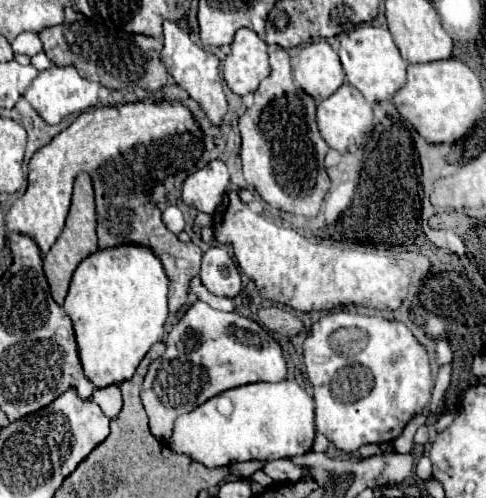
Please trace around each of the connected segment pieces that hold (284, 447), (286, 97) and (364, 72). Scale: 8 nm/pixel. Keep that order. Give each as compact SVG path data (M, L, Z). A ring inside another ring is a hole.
M284 380L278 384L256 382L256 384L246 384L240 388L226 390L220 396L214 396L202 406L194 408L192 412L178 416L168 446L170 450L178 454L186 454L194 462L200 462L206 468L220 468L220 466L230 466L234 462L246 462L246 460L278 460L296 454L306 454L312 448L314 436L316 436L314 398L308 396L306 390L300 388L294 380Z
M270 46L270 70L270 76L264 78L260 82L260 88L254 92L254 106L238 118L238 128L242 136L240 156L244 178L272 208L312 218L318 214L324 194L330 188L330 178L324 170L324 156L328 152L328 146L316 126L316 104L312 96L294 86L288 54L284 48Z
M358 26L348 34L340 34L338 56L344 66L344 84L352 84L368 102L392 100L404 86L408 62L402 60L386 26Z

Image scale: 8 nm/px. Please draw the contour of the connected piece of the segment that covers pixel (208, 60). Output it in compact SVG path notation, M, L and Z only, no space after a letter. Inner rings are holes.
M164 20L164 48L162 48L160 58L162 58L162 64L168 68L168 72L172 74L172 78L176 80L176 84L182 86L194 100L198 100L202 104L202 108L206 110L208 118L214 124L220 124L228 106L226 106L226 96L224 96L224 88L222 88L218 56L196 46L190 40L188 32L182 30L176 22Z

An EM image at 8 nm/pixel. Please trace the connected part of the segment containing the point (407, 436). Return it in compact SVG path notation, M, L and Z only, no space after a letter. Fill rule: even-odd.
M419 414L415 416L404 428L402 434L393 441L393 446L395 450L400 454L406 454L411 452L414 441L413 437L419 428L427 420L424 414Z

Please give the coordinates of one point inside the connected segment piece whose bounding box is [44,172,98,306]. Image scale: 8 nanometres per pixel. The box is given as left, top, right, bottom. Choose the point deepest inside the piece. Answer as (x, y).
(78, 239)

